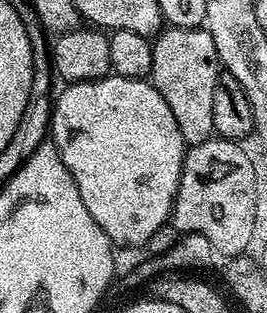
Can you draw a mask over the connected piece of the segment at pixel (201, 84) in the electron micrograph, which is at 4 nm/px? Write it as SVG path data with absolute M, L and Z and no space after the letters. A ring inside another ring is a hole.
M169 26L152 39L151 81L159 96L167 100L179 132L183 132L186 147L203 144L214 133L211 120L211 104L215 100L217 76L221 73L215 43L201 26L179 28Z

